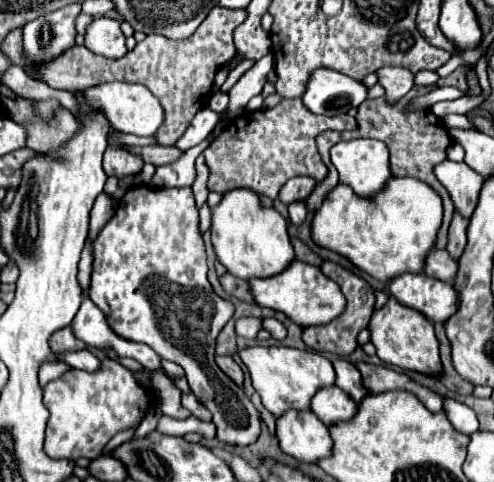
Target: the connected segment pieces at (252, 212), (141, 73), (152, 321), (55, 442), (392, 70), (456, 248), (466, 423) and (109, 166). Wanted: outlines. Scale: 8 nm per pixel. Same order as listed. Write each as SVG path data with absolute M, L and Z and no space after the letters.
M248 188L230 190L224 194L220 206L212 208L212 244L226 270L244 280L272 278L296 260L288 220L276 208L262 206L258 194Z
M216 6L190 38L172 40L162 34L148 34L146 40L138 42L136 48L120 60L96 56L86 46L74 46L68 54L64 54L64 58L58 58L56 62L52 62L52 66L44 66L44 70L36 70L34 74L38 80L50 84L52 88L68 92L94 88L114 80L146 86L160 100L168 116L168 124L162 126L160 134L156 134L156 140L162 146L170 146L186 132L196 112L208 106L214 90L216 72L222 68L222 62L228 62L236 54L232 34L236 26L240 26L246 18L248 12L244 8L230 10L224 6Z
M134 186L130 188L118 202L118 208L116 208L116 214L104 224L104 228L98 232L98 236L92 240L92 254L94 254L94 264L92 264L92 282L90 282L90 300L100 308L104 310L104 314L108 314L108 322L112 322L112 330L116 330L116 334L120 334L122 338L128 338L128 340L134 340L134 342L146 342L160 358L166 358L166 360L174 360L178 362L184 372L186 372L186 378L188 378L188 384L192 388L192 394L214 414L214 424L216 424L216 438L220 442L226 442L226 444L234 444L234 446L248 446L252 442L258 440L260 436L260 414L258 410L254 408L254 404L248 400L248 396L244 394L244 390L240 386L236 386L216 364L216 338L218 334L222 332L222 328L226 326L226 322L232 318L234 314L234 306L228 302L228 300L222 300L220 296L214 294L208 278L206 278L206 246L204 246L204 240L202 240L202 232L200 232L200 218L198 218L198 206L196 206L196 200L194 200L194 194L192 194L192 188L150 188L150 186Z
M102 360L96 372L70 370L44 388L44 404L50 410L44 452L50 458L98 458L106 442L128 428L136 428L154 406L152 390L140 386L134 374L116 360Z
M402 66L380 68L378 78L380 78L380 84L386 88L386 100L388 102L400 100L414 86L414 74Z
M454 212L454 218L452 218L452 224L448 230L448 248L446 248L454 258L462 256L462 252L466 248L468 224L470 224L468 218L464 218L460 212Z
M444 398L444 412L448 414L448 420L452 426L464 434L474 434L478 430L478 418L472 408L466 404L454 400L454 398Z
M110 142L106 152L104 152L104 170L108 176L128 176L128 174L138 174L144 166L144 160L130 152L124 144Z

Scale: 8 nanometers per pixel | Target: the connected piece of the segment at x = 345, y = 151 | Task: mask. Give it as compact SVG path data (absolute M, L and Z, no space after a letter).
M358 138L358 140L348 140L348 142L338 142L330 150L332 164L336 166L340 174L340 184L350 186L358 196L362 198L372 198L378 192L382 192L392 178L390 170L390 152L384 142L380 140L368 140L368 138Z

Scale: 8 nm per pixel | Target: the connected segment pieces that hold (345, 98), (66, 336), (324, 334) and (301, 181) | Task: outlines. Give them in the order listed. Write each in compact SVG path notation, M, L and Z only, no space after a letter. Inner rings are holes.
M316 70L302 100L314 114L338 116L350 108L358 108L366 96L368 88L364 82L336 70Z
M68 326L66 330L58 330L58 332L52 336L52 350L54 350L56 354L76 352L76 350L82 350L82 348L86 348L84 342L80 342L80 340L72 334L70 326Z
M326 260L320 268L328 278L332 278L340 286L342 294L346 296L348 310L340 318L336 318L336 322L330 322L328 326L310 326L310 328L306 328L302 338L316 352L332 352L336 356L348 356L348 352L354 352L354 348L358 346L356 336L360 334L360 330L368 328L368 324L370 324L370 316L374 312L374 292L372 292L372 286L366 280L362 280L352 270L348 270L348 268L344 268L336 262Z
M296 176L296 178L288 180L288 182L282 186L282 190L280 190L280 200L282 200L284 204L290 204L290 202L294 202L294 200L306 200L306 198L312 194L314 186L316 186L316 182L312 182L312 178L308 178L308 176Z

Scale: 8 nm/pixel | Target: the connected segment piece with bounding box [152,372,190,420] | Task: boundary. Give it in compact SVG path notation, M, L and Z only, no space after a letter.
M154 372L152 376L152 386L156 390L156 400L160 404L160 410L166 414L166 416L172 416L176 420L184 420L190 416L190 412L180 404L180 398L182 398L182 392L172 384L170 378L166 378L164 374L160 372Z

